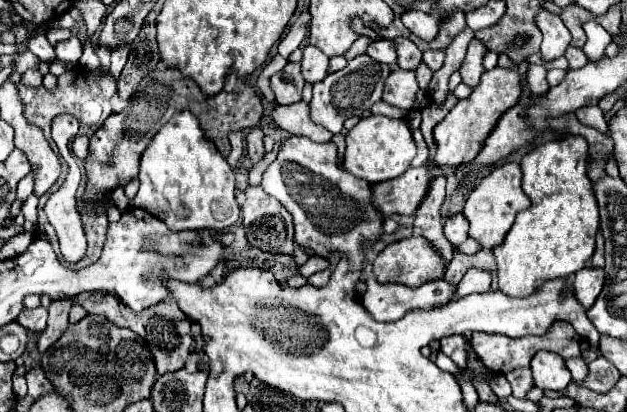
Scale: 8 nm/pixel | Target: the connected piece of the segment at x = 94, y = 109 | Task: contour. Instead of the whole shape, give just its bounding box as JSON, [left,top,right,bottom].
[18,65,116,154]

